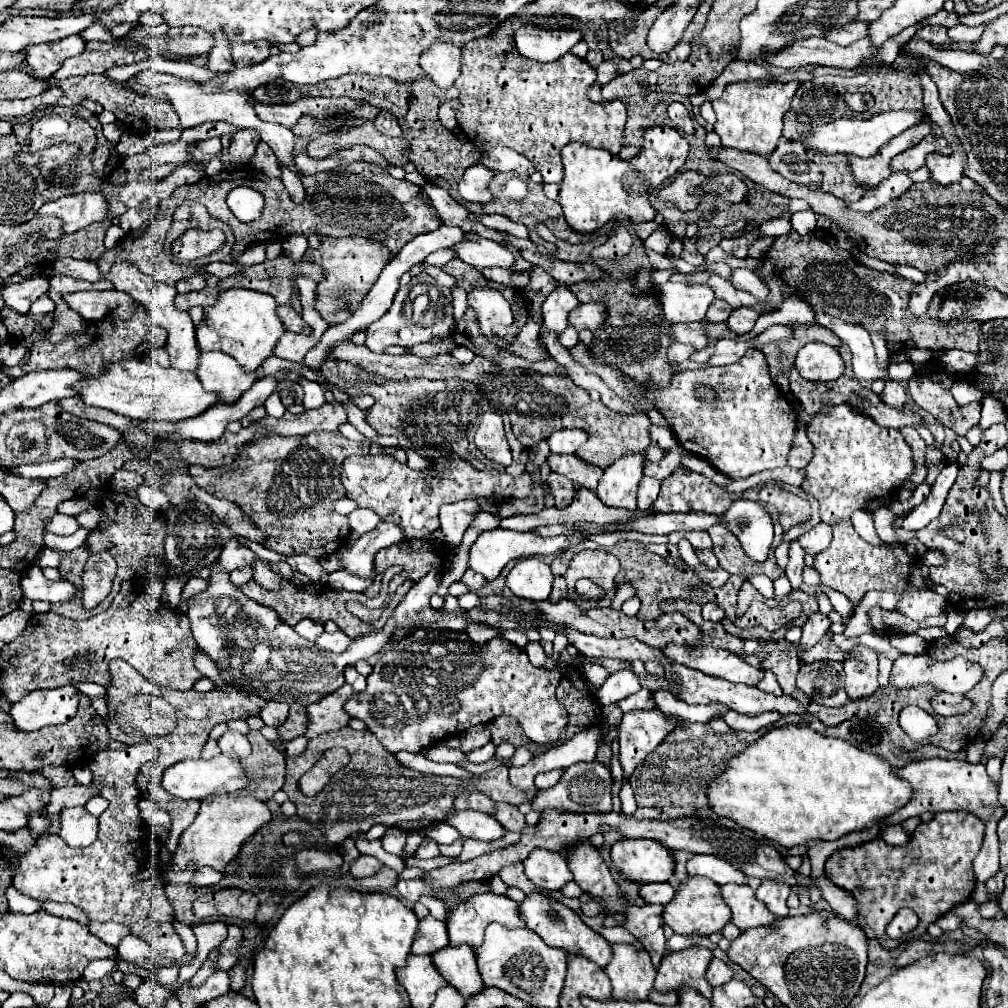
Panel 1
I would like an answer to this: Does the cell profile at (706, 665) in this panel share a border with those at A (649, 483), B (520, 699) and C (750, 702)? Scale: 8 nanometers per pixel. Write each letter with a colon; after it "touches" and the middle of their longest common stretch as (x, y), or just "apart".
A: apart
B: apart
C: touches (714, 675)

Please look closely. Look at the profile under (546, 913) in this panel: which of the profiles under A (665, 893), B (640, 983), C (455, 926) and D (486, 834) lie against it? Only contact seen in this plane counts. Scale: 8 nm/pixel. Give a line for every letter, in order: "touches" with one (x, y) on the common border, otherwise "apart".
A: apart
B: touches (611, 956)
C: touches (520, 917)
D: apart

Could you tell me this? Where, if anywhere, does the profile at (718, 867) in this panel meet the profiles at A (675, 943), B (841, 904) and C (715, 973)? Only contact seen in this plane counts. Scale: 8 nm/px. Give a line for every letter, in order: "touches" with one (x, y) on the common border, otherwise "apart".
A: apart
B: apart
C: apart

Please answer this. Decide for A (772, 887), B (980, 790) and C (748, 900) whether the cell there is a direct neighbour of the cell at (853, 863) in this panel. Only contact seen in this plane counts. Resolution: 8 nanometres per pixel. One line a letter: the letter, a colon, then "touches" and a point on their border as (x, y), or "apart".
A: apart
B: touches (983, 836)
C: apart

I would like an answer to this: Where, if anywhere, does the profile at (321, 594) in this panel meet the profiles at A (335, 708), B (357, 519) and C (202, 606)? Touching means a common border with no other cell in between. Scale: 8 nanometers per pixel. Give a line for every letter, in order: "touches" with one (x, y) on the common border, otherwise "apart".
A: apart
B: apart
C: touches (266, 606)

